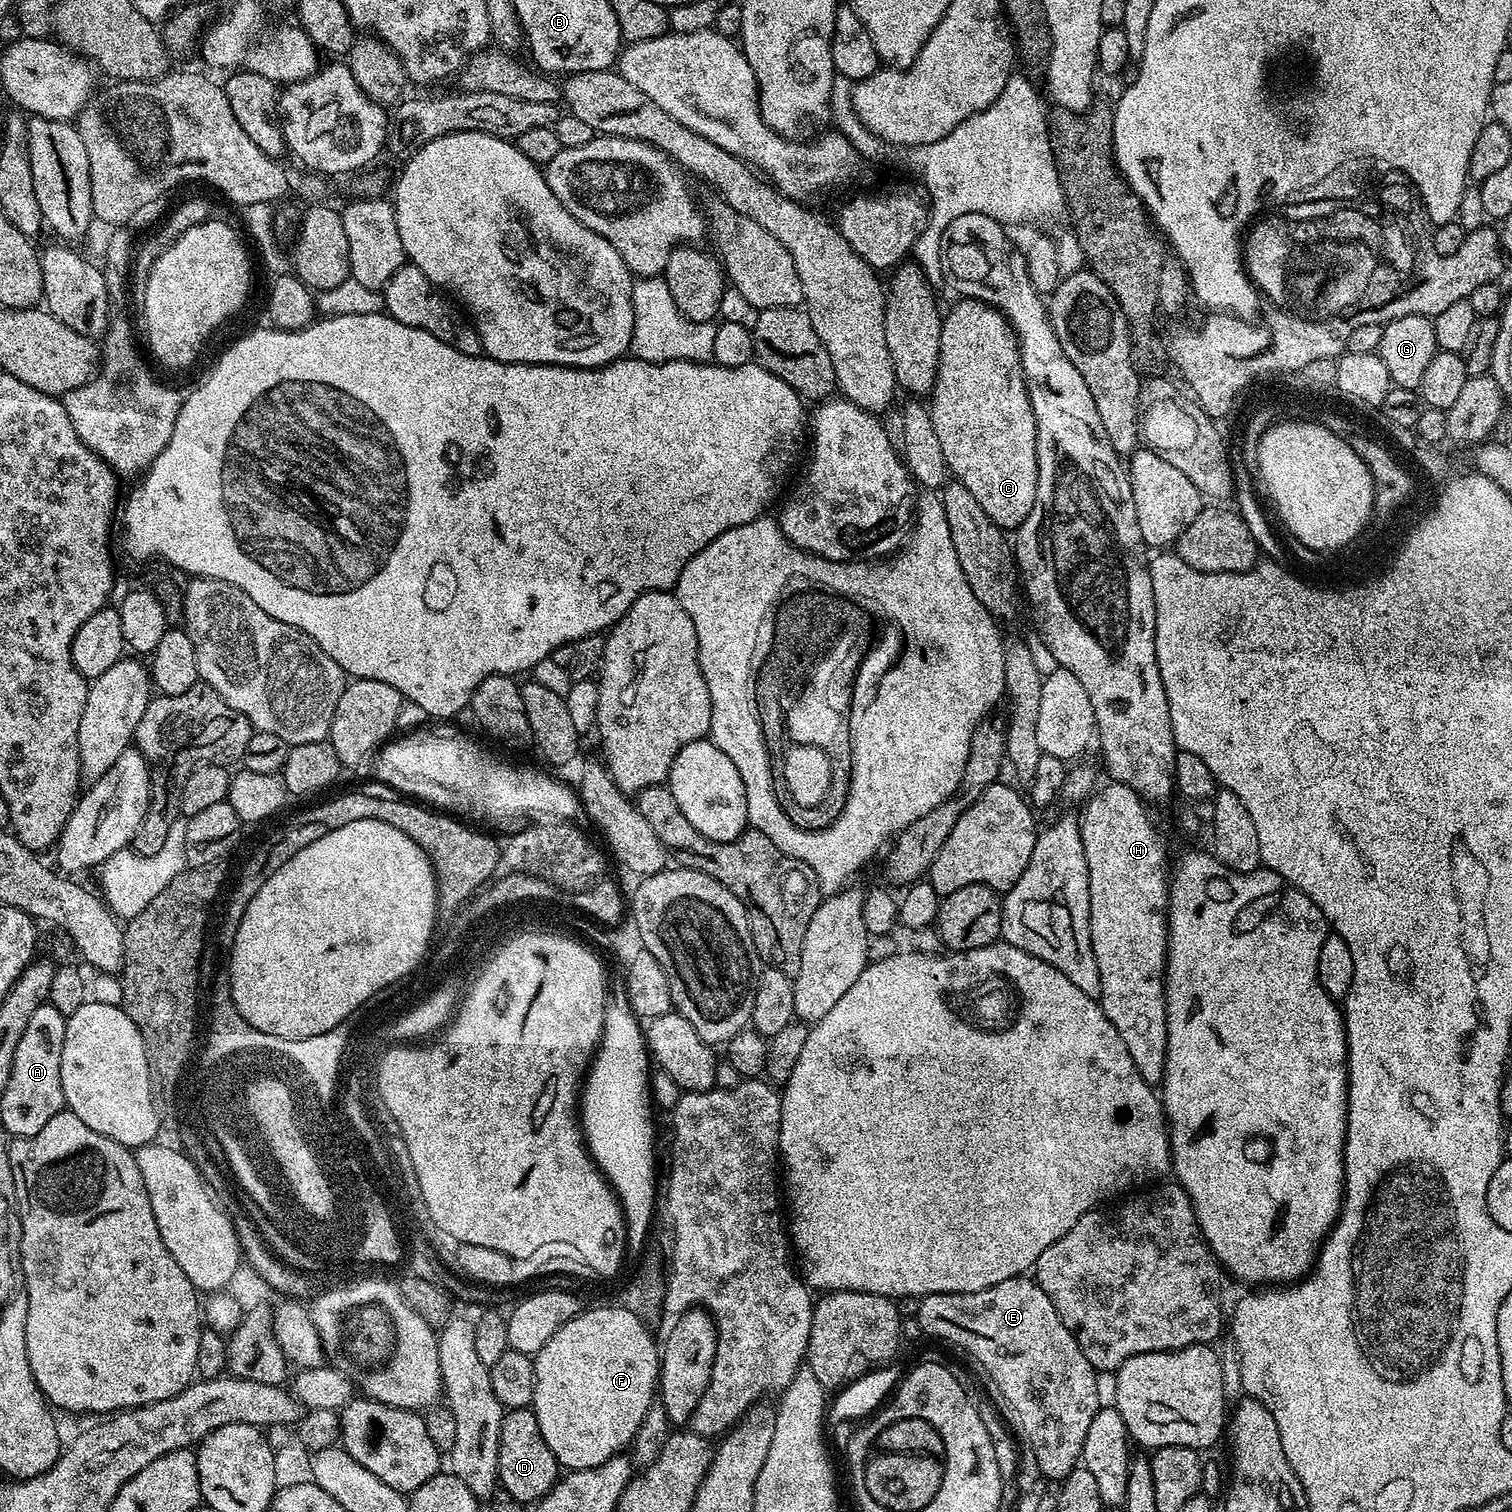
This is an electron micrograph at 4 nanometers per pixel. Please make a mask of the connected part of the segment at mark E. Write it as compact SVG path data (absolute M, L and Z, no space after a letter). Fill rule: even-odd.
M1027 1275L1006 1278L998 1286L990 1286L977 1292L939 1292L920 1297L921 1305L916 1316L925 1337L941 1336L969 1352L984 1367L1000 1396L1012 1407L1016 1424L1029 1444L1030 1453L1038 1460L1038 1470L1049 1481L1059 1482L1070 1470L1081 1463L1084 1455L1086 1433L1094 1414L1102 1407L1100 1388L1096 1385L1098 1373L1086 1362L1086 1354L1078 1346L1074 1334L1066 1330L1054 1302L1046 1298L1046 1290Z

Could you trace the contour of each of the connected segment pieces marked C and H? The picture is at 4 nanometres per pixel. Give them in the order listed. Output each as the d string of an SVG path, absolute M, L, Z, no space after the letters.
M960 298L957 301L942 316L940 361L936 384L930 393L934 431L938 434L942 458L946 458L949 473L974 494L978 506L990 514L999 528L1015 530L1030 514L1038 486L1036 423L1022 374L1020 343L1008 317L996 308L980 300Z
M1108 782L1104 789L1093 791L1083 805L1084 813L1079 813L1080 833L1082 834L1082 850L1086 854L1086 870L1090 882L1090 938L1094 946L1094 958L1098 962L1098 974L1102 978L1100 987L1100 1009L1114 1022L1114 1030L1126 1042L1126 1050L1130 1050L1130 1058L1134 1058L1134 1066L1138 1074L1147 1084L1159 1085L1164 1078L1164 1067L1166 1066L1166 1002L1164 1001L1164 967L1168 961L1168 882L1170 879L1170 860L1168 864L1168 844L1164 841L1162 833L1156 829L1152 816L1148 813L1149 805L1143 796L1140 796L1128 784L1117 784Z

